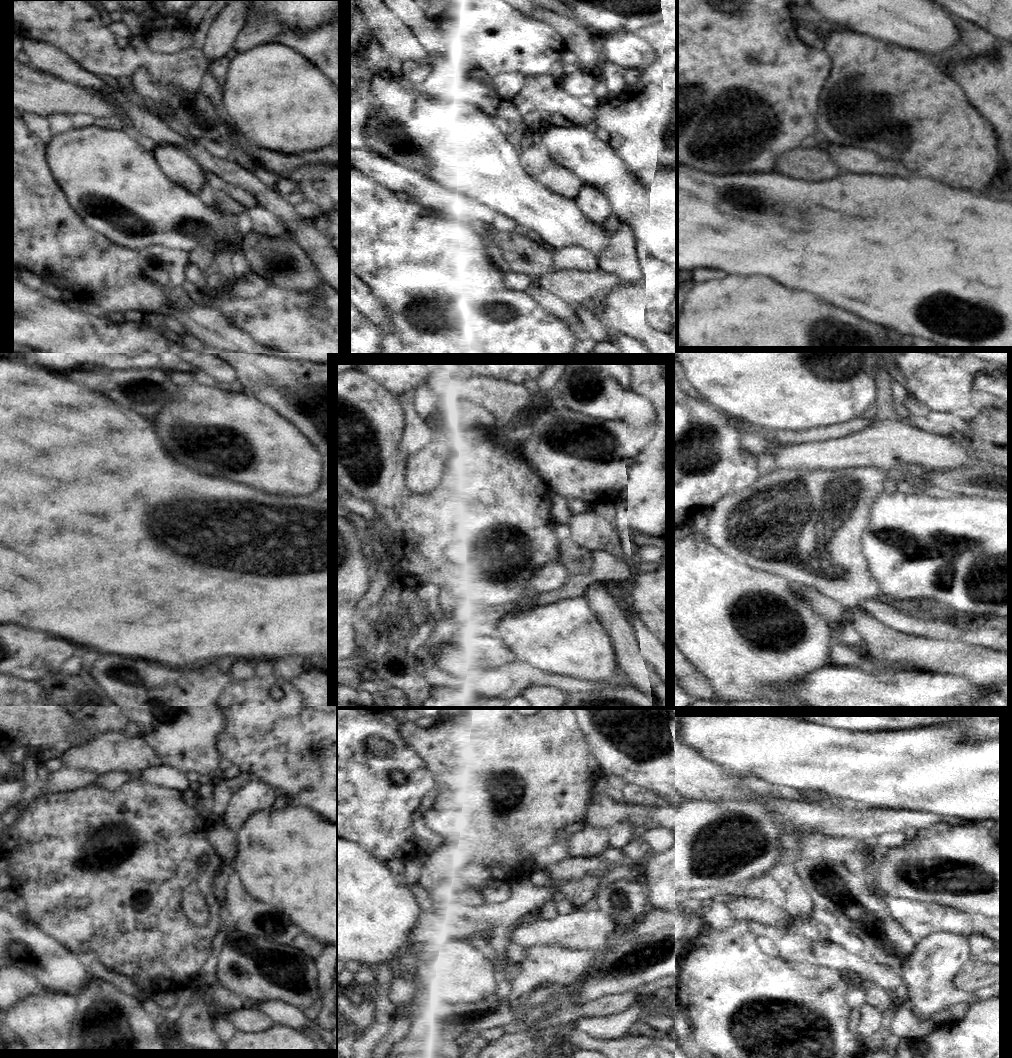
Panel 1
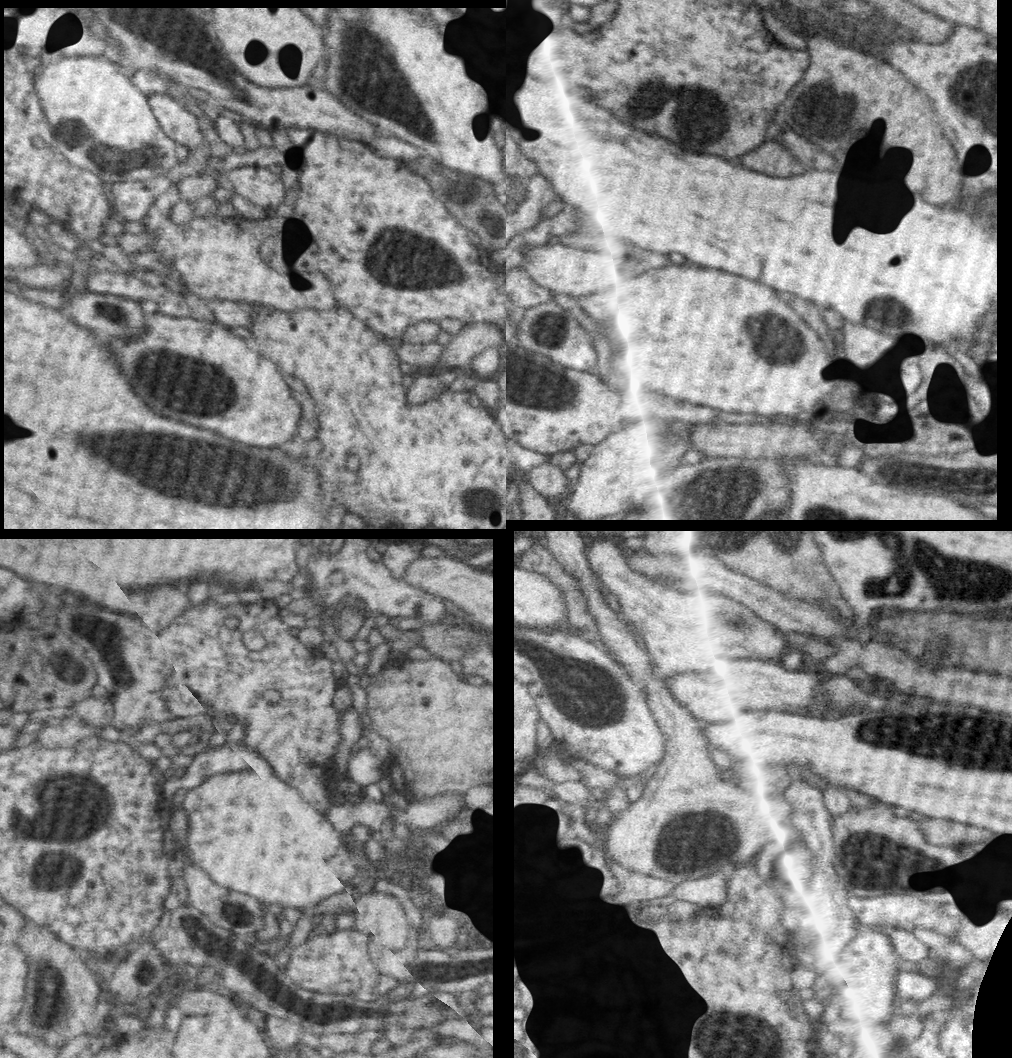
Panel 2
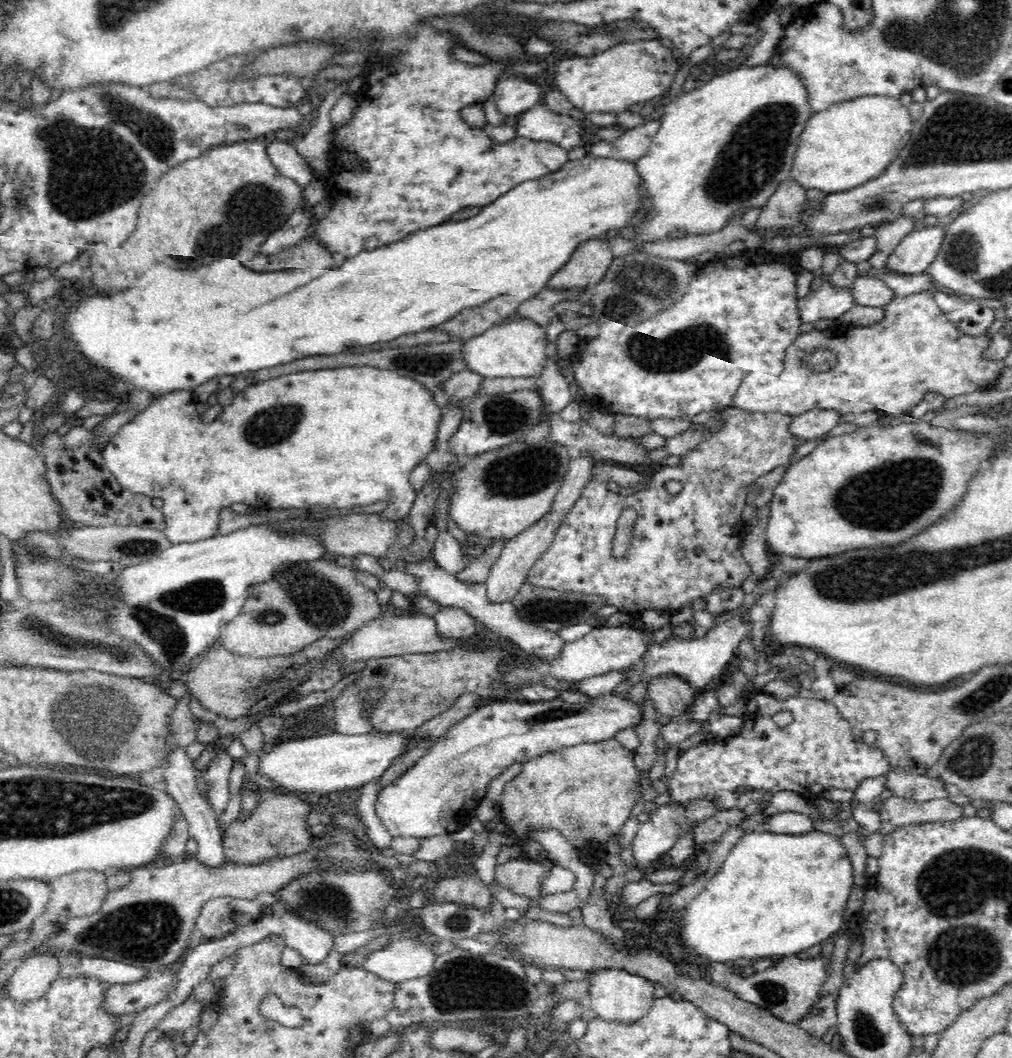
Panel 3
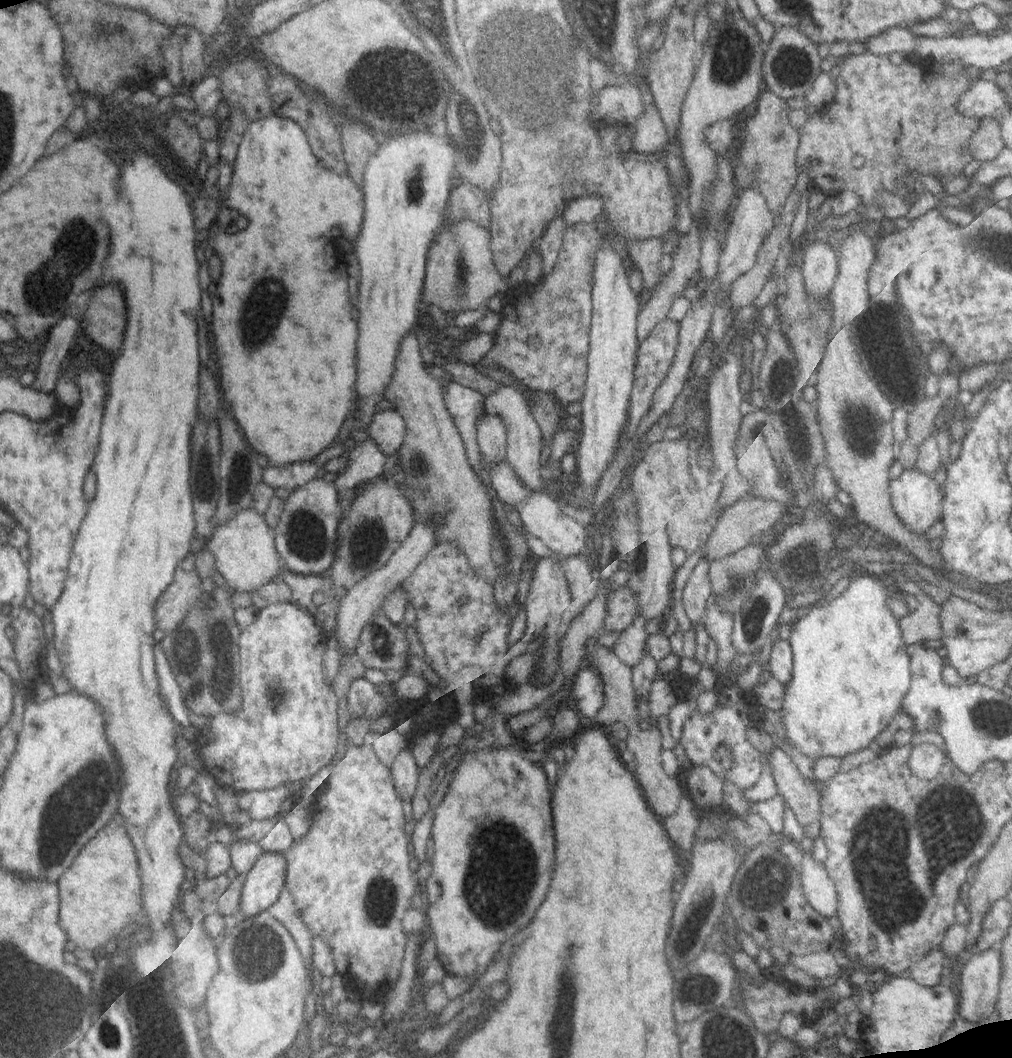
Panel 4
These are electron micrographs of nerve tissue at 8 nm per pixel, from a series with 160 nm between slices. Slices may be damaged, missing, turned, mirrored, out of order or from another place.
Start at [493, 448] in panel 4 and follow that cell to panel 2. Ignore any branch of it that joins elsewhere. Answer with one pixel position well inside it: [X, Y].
[686, 633]

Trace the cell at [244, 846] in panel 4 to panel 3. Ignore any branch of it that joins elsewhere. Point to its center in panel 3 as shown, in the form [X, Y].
[869, 292]

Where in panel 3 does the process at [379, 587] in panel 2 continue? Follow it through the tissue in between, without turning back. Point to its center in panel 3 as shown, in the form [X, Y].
[699, 662]

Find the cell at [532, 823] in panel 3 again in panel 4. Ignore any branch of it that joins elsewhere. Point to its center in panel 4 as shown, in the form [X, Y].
[667, 496]

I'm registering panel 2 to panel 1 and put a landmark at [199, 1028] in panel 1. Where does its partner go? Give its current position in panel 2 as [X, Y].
[146, 1002]

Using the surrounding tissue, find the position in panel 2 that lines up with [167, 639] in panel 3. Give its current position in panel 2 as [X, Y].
[869, 567]

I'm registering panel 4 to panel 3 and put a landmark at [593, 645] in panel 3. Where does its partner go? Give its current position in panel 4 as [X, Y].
[550, 554]

